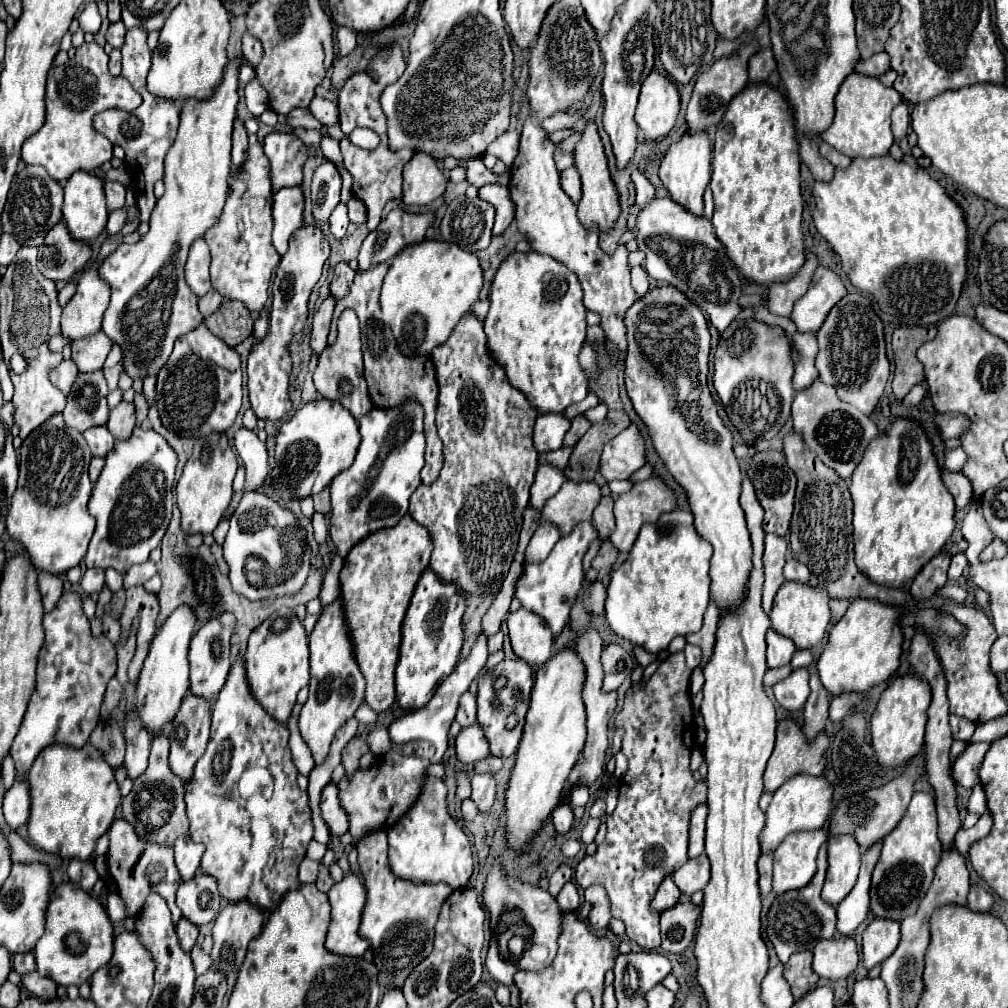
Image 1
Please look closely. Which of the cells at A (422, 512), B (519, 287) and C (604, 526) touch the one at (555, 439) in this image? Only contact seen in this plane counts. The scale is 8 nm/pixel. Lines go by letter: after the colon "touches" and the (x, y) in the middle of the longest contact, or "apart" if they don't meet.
A: touches (532, 435)
B: touches (552, 411)
C: apart

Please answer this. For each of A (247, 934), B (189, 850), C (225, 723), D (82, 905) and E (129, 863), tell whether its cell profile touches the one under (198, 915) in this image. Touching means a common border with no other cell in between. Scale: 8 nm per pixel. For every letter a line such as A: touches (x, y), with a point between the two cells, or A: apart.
A: touches (218, 912)
B: touches (192, 876)
C: touches (216, 883)
D: apart
E: touches (175, 900)

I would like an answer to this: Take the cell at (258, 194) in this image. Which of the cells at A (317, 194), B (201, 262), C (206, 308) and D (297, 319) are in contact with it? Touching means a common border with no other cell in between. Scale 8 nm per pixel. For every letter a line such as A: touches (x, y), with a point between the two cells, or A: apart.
A: apart
B: touches (210, 261)
C: touches (219, 292)
D: touches (278, 262)

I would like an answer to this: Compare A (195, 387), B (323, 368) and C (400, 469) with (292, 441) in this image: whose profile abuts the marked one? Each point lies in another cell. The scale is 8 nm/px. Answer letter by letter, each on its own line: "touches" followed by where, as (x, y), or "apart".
A: apart
B: touches (342, 405)
C: touches (356, 452)

